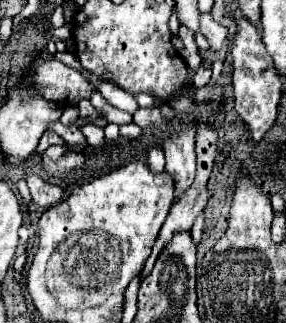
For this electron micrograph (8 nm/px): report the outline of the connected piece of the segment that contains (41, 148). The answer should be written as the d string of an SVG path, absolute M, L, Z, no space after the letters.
M48 130L42 135L36 148L36 153L42 154L49 146L63 145L64 143L64 140L59 135L53 131Z

